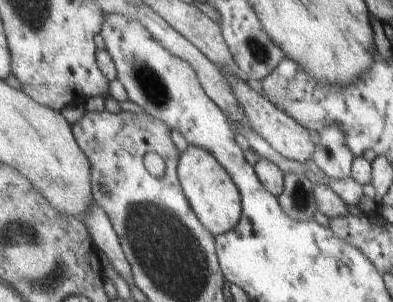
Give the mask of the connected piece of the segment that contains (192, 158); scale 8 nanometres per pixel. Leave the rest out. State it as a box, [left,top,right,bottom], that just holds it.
[179,143,243,237]

